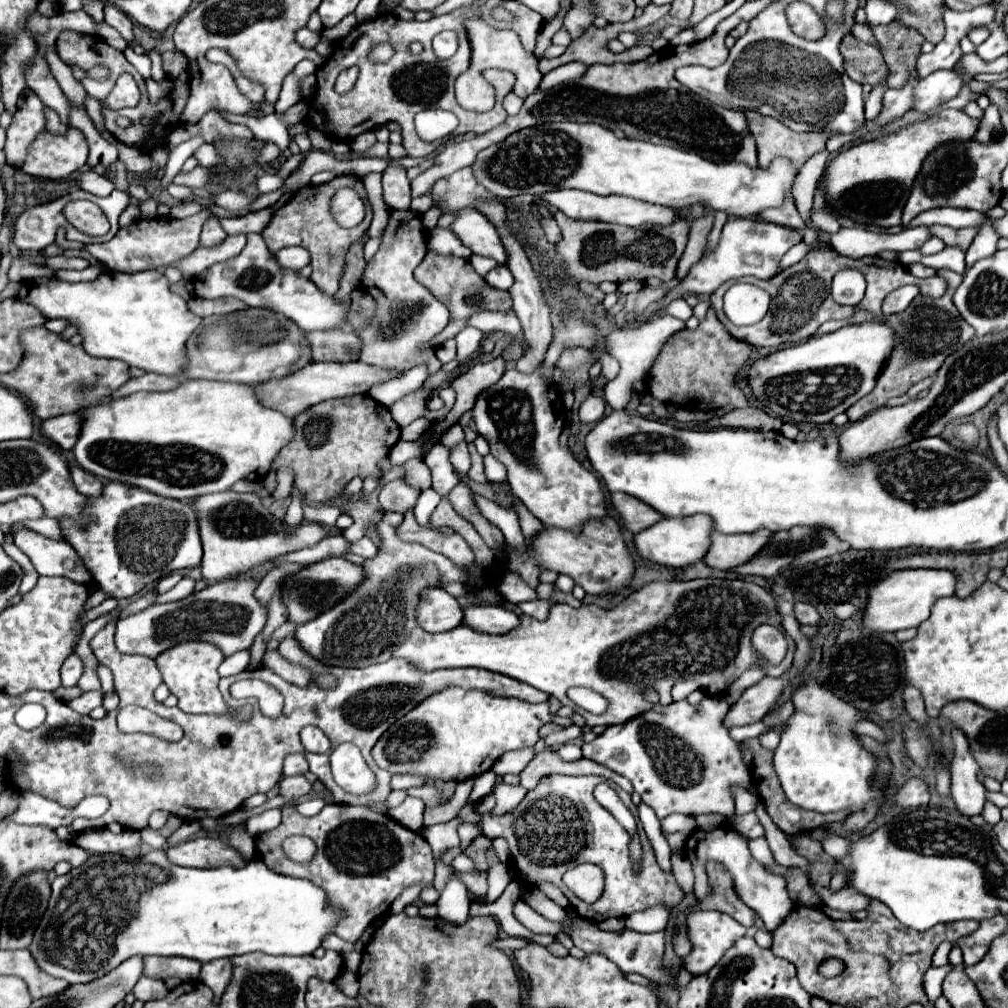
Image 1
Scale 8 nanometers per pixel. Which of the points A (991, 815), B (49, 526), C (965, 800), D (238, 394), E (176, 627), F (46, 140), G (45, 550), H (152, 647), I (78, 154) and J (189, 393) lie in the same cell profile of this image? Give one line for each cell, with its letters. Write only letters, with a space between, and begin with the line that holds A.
A
B
C
D J
E H
F I
G

